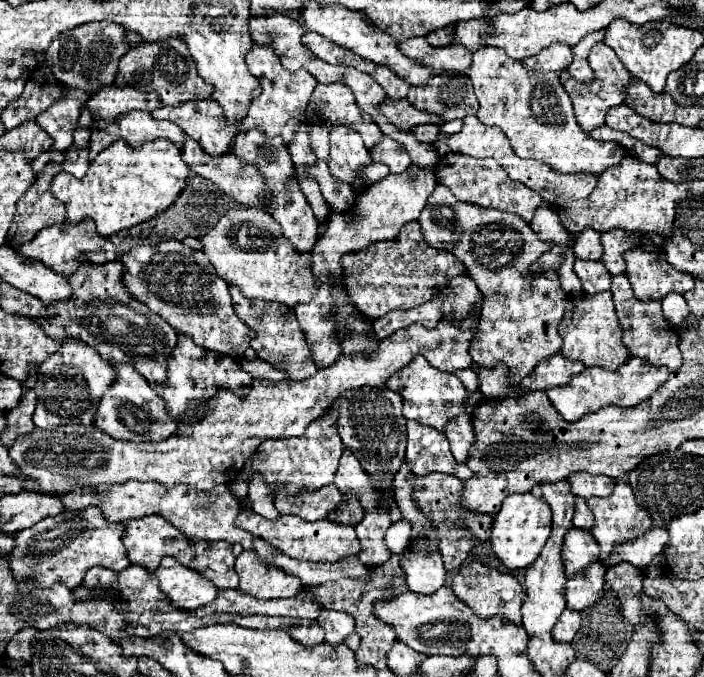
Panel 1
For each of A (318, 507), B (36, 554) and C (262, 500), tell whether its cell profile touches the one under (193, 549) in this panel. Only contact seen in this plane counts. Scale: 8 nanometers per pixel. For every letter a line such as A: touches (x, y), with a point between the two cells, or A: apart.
A: apart
B: touches (123, 545)
C: apart

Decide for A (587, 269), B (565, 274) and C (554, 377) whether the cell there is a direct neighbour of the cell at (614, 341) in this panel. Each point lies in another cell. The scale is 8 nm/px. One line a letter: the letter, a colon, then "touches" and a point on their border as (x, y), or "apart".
A: touches (595, 292)
B: touches (576, 295)
C: touches (573, 360)

